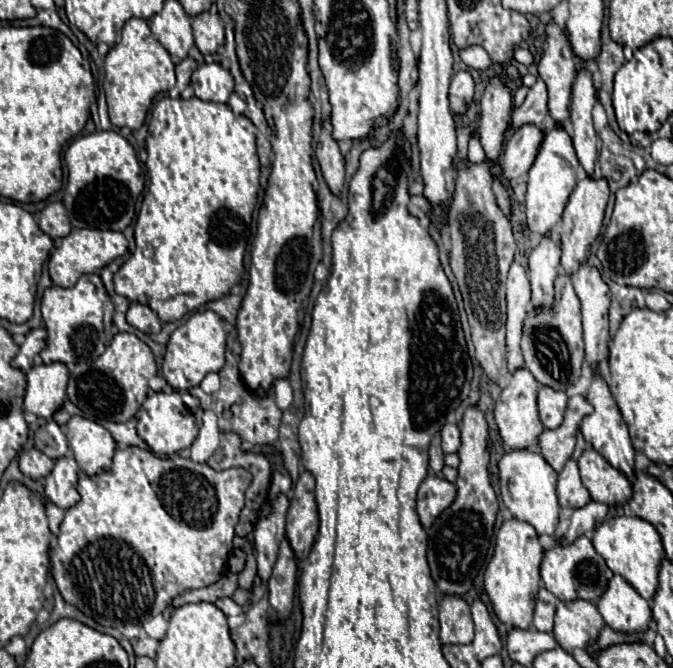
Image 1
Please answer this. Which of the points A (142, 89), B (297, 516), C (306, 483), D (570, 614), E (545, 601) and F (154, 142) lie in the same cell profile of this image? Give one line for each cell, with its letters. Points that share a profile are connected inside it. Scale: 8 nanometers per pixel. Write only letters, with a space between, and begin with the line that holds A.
A
B C
D
E
F

